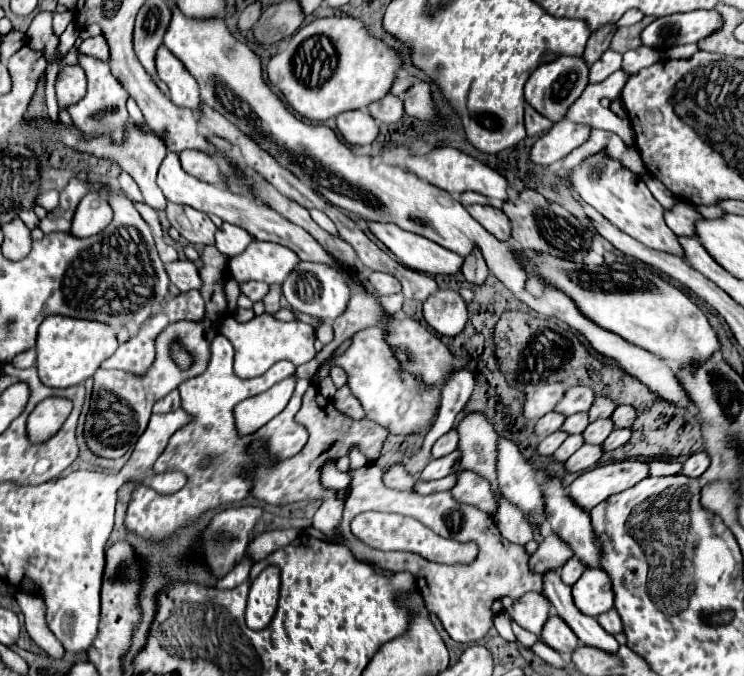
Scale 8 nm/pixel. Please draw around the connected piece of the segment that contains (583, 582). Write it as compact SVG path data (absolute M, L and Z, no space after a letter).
M588 568L572 586L574 602L588 616L600 616L614 606L614 590L610 576L602 568Z

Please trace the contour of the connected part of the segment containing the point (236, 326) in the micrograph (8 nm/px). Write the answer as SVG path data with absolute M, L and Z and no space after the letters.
M266 312L260 316L254 316L246 324L236 322L234 316L228 314L220 322L218 332L224 334L234 346L234 374L238 378L260 376L278 360L290 360L294 366L302 366L316 356L316 350L314 350L316 334L310 324L304 324L298 320L296 322L282 322Z

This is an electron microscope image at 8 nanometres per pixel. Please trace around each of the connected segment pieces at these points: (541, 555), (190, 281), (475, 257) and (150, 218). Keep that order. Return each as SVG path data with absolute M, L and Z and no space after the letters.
M548 534L546 540L540 544L540 548L530 556L530 570L532 572L544 572L550 568L560 568L568 558L572 558L572 550L568 544L558 540L558 536Z
M174 260L164 264L170 282L178 288L178 290L192 290L192 288L200 288L200 276L198 276L198 266L192 260Z
M474 246L474 250L468 256L464 256L462 274L470 284L484 284L488 276L488 268L486 262L482 260L482 254L478 252L478 246Z
M134 202L134 206L137 209L137 211L141 214L143 219L150 226L157 247L159 247L159 249L163 249L166 246L166 244L163 241L165 232L161 227L158 214L144 202Z

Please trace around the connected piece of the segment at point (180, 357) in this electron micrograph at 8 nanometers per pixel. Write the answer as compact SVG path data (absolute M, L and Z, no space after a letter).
M172 342L172 344L170 344L170 356L172 356L174 364L178 364L178 368L182 368L182 370L192 368L192 364L194 364L194 358L192 358L192 356L182 348L182 344L178 344L178 342Z

